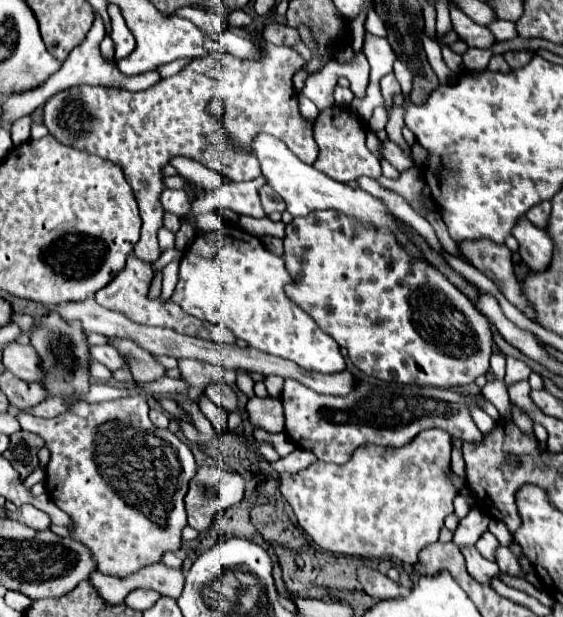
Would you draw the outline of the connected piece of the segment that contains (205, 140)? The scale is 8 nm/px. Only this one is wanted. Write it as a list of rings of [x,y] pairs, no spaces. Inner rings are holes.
[[[251,33],[251,39],[261,47],[259,59],[215,53],[203,59],[191,59],[177,75],[161,79],[145,91],[133,93],[115,87],[79,85],[55,93],[43,107],[43,125],[59,143],[95,153],[123,169],[143,219],[141,237],[133,249],[143,261],[153,263],[161,255],[157,229],[163,225],[163,205],[159,203],[159,195],[165,189],[163,167],[173,157],[195,159],[231,181],[251,181],[261,175],[259,161],[251,147],[253,139],[259,133],[269,133],[281,139],[303,163],[311,165],[317,159],[311,123],[299,115],[293,87],[293,75],[305,67],[305,59],[293,47],[273,45],[259,33]],[[213,99],[225,103],[221,117],[209,113]],[[81,113],[89,113],[91,119],[75,123]]]

